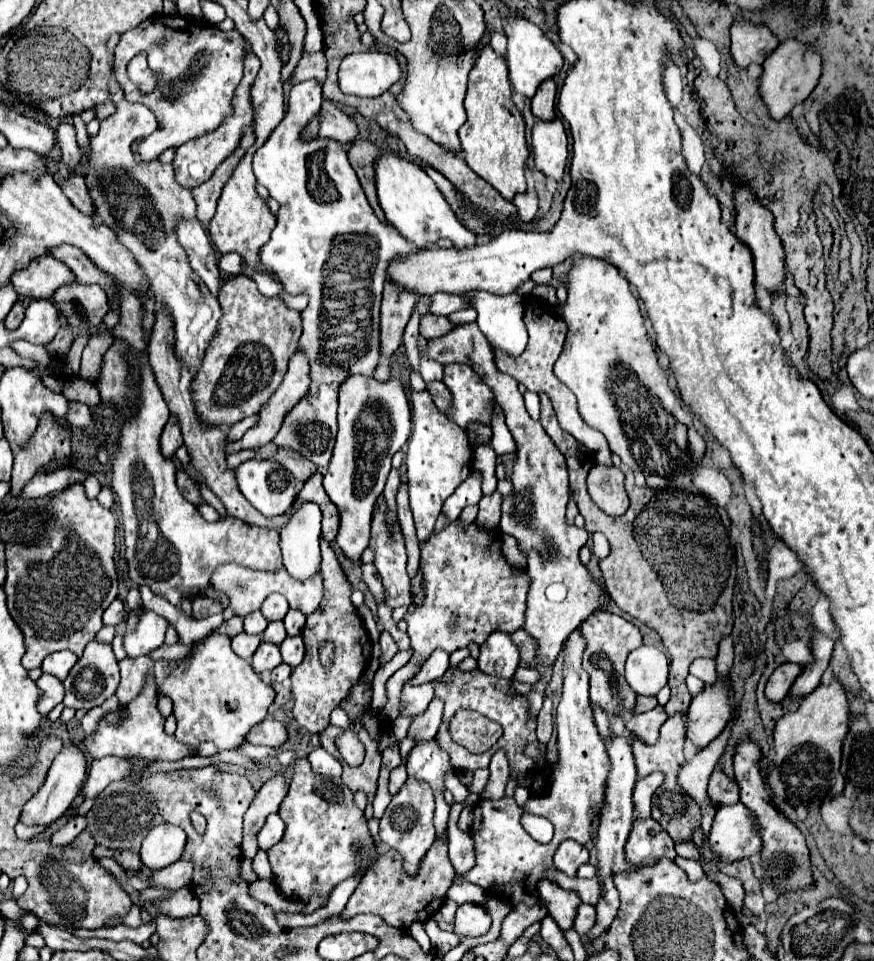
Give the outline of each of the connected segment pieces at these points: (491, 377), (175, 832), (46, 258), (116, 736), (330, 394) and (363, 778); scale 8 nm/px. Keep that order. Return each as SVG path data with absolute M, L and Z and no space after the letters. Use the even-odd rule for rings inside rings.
M462 323L458 327L454 327L448 335L438 337L438 339L428 339L426 345L426 357L432 361L438 361L442 365L448 363L468 363L476 373L480 373L480 377L484 379L484 383L488 387L494 389L494 397L496 403L502 405L504 415L506 415L506 425L510 429L510 433L514 435L516 443L518 443L518 453L516 453L516 461L514 461L514 471L512 471L512 485L514 491L510 497L506 497L502 501L502 521L500 521L500 531L508 533L512 537L518 539L520 549L528 555L528 575L532 579L530 583L530 591L528 591L528 609L526 609L526 623L524 629L536 637L538 641L538 665L552 665L562 649L562 643L566 641L566 637L600 605L604 605L606 593L600 589L600 585L596 585L592 581L592 577L588 575L586 567L580 563L578 559L578 551L580 547L586 543L588 533L586 529L578 529L574 525L568 525L564 515L566 515L566 503L570 499L568 495L568 469L566 469L566 457L560 453L560 449L554 445L554 441L548 437L548 433L544 431L544 427L540 425L540 421L534 421L522 401L522 393L518 391L518 383L510 377L510 375L502 375L496 367L492 367L492 347L488 343L488 339L484 337L484 333L478 329L476 323Z
M162 823L154 827L142 841L140 859L148 869L158 871L176 863L184 853L184 845L186 845L184 829L170 823Z
M40 255L32 259L28 267L12 273L10 283L20 297L48 299L60 285L72 283L74 279L76 277L72 277L72 271L64 263L50 255Z
M148 679L148 685L144 687L144 693L132 701L116 723L108 723L106 719L98 723L96 731L92 735L86 735L82 741L84 749L92 759L102 759L106 755L116 757L140 757L146 761L178 761L186 755L190 755L190 749L184 749L172 735L164 733L164 717L156 709L156 687L152 685L152 679Z
M318 385L318 393L308 393L304 395L284 417L280 431L272 439L274 445L278 447L288 447L316 463L318 467L326 467L332 457L332 449L336 443L336 431L338 431L338 421L336 421L336 409L338 409L338 387L336 385Z
M360 729L358 733L362 745L366 747L366 759L362 765L358 767L350 767L350 765L344 765L344 773L342 773L342 779L344 783L352 789L352 791L366 791L368 799L374 797L376 793L376 779L378 779L378 771L380 771L380 755L376 751L376 745L378 745L378 737L372 739L366 729Z

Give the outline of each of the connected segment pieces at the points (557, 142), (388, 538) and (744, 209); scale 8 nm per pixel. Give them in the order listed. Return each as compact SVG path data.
M554 119L552 123L536 121L532 131L532 153L534 167L542 175L554 181L562 179L568 157L568 141L560 119Z
M384 497L378 499L378 515L372 519L372 539L370 539L370 547L376 551L374 557L374 565L378 569L378 575L384 583L384 599L378 603L378 623L382 625L384 631L388 631L392 635L392 639L396 641L400 651L408 651L410 649L410 641L408 635L404 631L400 631L396 627L396 621L392 621L392 611L400 605L410 605L412 603L412 595L410 595L410 577L406 573L406 549L404 549L404 539L400 533L400 527L394 521L394 531L388 531L386 527L386 505L384 505Z
M736 187L734 193L734 201L736 201L736 237L748 245L748 249L752 251L754 257L754 271L756 271L756 283L760 287L764 287L768 293L780 293L784 289L784 279L786 279L786 263L784 263L784 249L782 243L772 227L772 213L768 209L764 209L764 205L760 205L760 201L756 201L750 193L750 189L746 187Z

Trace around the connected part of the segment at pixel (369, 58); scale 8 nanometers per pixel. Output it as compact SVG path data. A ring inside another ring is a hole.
M360 51L344 57L338 87L344 95L378 97L388 91L402 77L398 59L390 53Z

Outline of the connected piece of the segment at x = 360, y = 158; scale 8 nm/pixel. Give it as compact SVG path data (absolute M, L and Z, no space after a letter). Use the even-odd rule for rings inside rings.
M356 139L348 145L348 159L350 159L350 165L354 167L360 183L362 183L362 189L374 209L374 213L382 219L384 219L384 213L378 205L378 199L376 199L376 183L374 183L374 161L378 157L378 147L374 143L370 143L368 139Z

